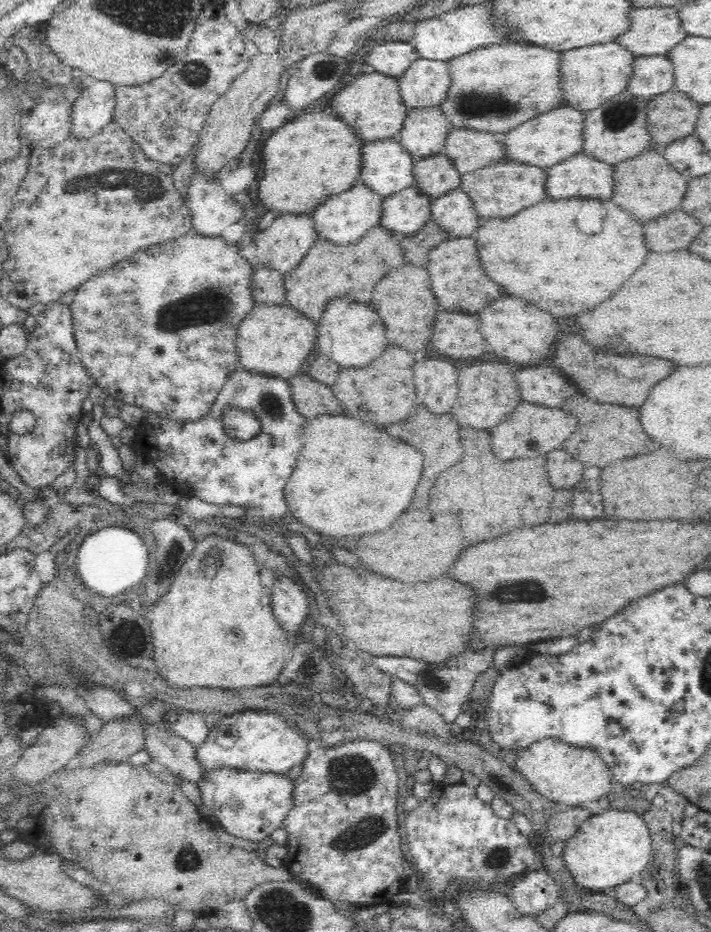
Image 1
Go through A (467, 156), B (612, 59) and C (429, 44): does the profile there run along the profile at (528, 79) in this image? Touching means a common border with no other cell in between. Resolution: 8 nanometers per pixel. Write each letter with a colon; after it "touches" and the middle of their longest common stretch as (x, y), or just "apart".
A: touches (477, 130)
B: touches (558, 79)
C: touches (475, 48)

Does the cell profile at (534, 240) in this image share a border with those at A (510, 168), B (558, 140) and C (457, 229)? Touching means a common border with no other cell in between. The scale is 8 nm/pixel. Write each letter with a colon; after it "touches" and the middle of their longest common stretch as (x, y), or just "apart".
A: touches (513, 213)
B: apart
C: touches (477, 226)

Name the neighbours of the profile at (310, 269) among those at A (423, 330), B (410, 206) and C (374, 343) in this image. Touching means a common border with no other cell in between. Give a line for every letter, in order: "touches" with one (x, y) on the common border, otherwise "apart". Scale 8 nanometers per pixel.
A: touches (381, 279)
B: touches (388, 230)
C: touches (338, 298)

